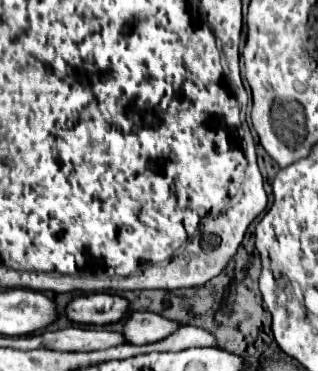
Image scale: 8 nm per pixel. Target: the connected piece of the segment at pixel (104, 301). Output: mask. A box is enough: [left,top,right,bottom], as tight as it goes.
[64,293,128,325]

